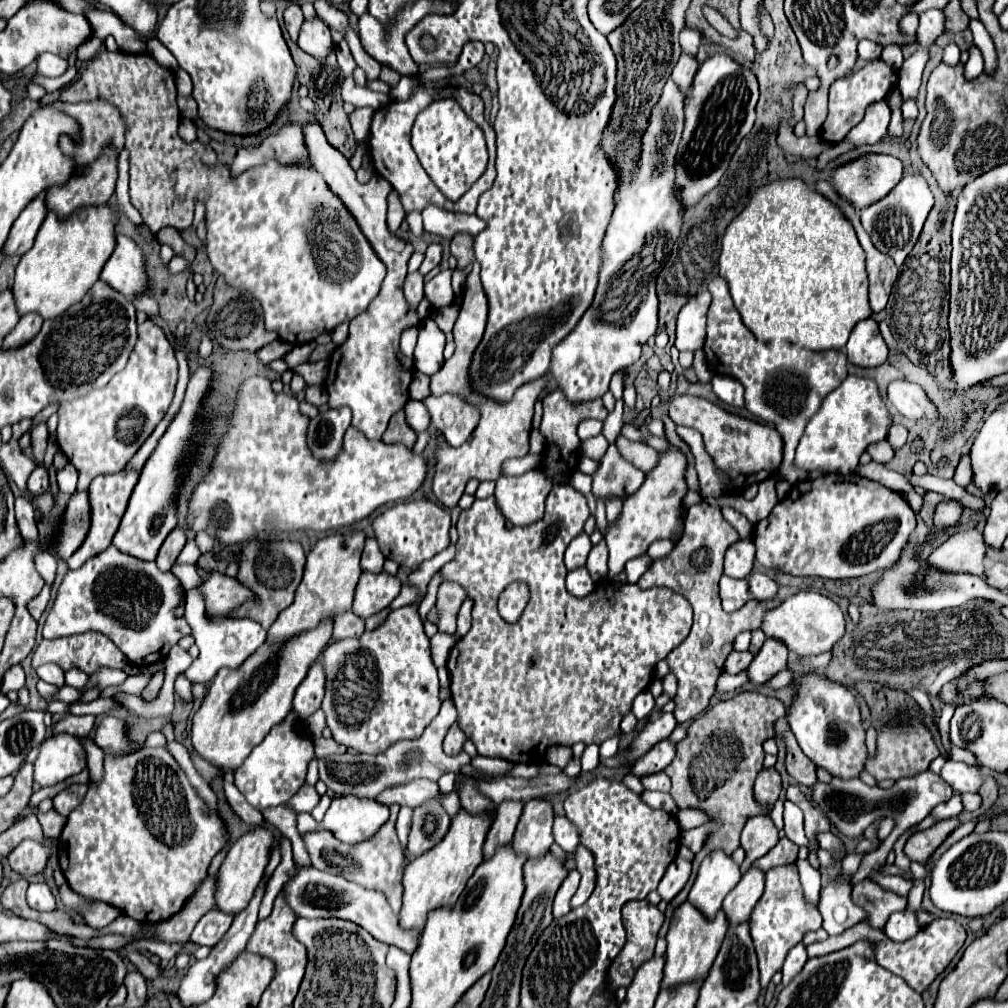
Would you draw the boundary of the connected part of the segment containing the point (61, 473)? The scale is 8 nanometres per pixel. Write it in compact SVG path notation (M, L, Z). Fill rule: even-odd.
M68 462L62 470L58 470L58 472L56 472L56 480L58 480L58 488L60 488L60 492L72 494L72 492L76 490L78 472L76 472L76 468Z

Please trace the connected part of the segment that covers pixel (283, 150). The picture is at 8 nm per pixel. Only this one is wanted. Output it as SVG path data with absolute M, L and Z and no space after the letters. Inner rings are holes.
M286 124L280 128L278 134L270 136L264 140L258 148L254 150L238 150L234 164L232 164L232 174L240 176L240 172L246 172L252 166L266 164L270 160L276 160L278 164L304 164L312 166L308 150L304 146L304 134L298 124Z

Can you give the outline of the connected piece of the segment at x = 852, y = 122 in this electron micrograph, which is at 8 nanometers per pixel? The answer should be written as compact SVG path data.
M870 60L866 62L866 66L862 66L860 70L836 80L832 86L830 86L830 96L828 96L828 118L826 122L822 124L818 136L824 140L824 142L830 142L830 144L838 144L846 138L846 134L862 122L864 118L864 112L870 104L874 102L880 102L884 100L890 90L894 88L898 80L898 74L894 68L890 68L886 62L882 60Z

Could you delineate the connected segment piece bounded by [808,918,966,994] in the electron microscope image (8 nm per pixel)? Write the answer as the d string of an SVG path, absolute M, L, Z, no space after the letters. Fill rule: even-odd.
M940 918L940 920L934 920L930 926L922 928L914 938L910 938L906 942L892 942L882 930L872 928L870 924L862 922L862 924L856 924L854 928L846 930L846 932L842 932L842 936L830 936L824 942L810 944L808 946L808 956L810 958L826 956L830 952L836 952L836 950L842 950L842 948L848 948L848 946L856 944L856 940L872 942L874 944L874 960L876 960L876 964L880 964L882 968L890 970L892 974L904 978L906 984L912 990L922 994L936 980L936 976L940 976L946 970L946 966L952 962L956 952L962 948L962 944L966 940L966 930L958 922L954 922L952 918Z

